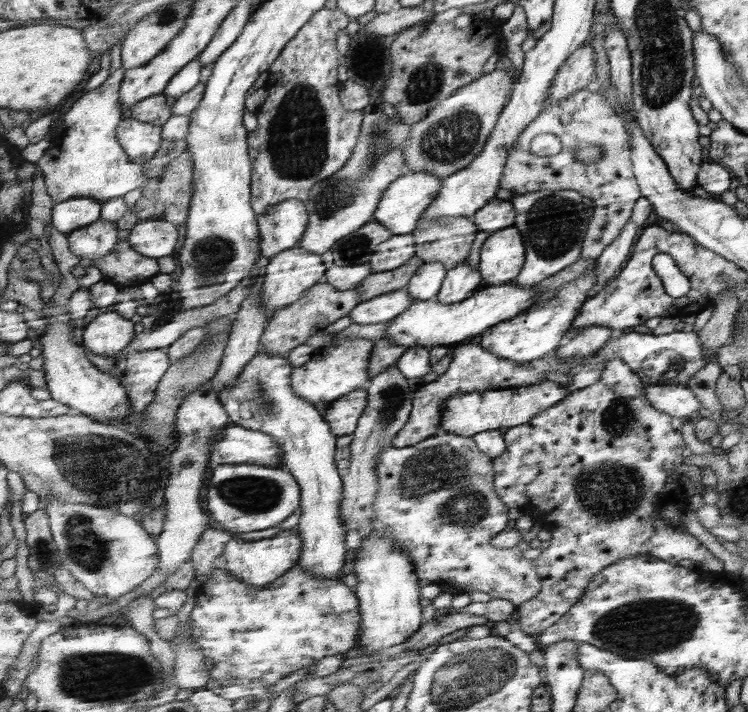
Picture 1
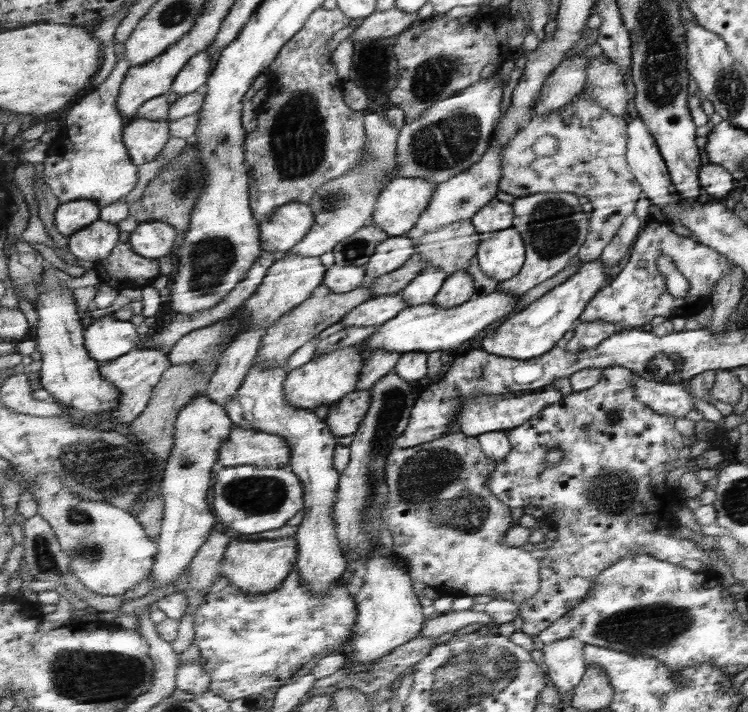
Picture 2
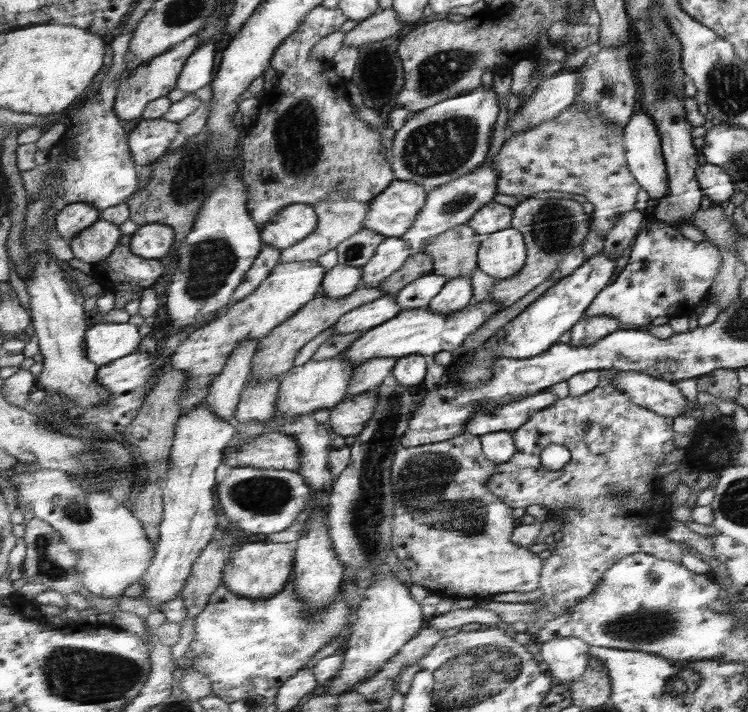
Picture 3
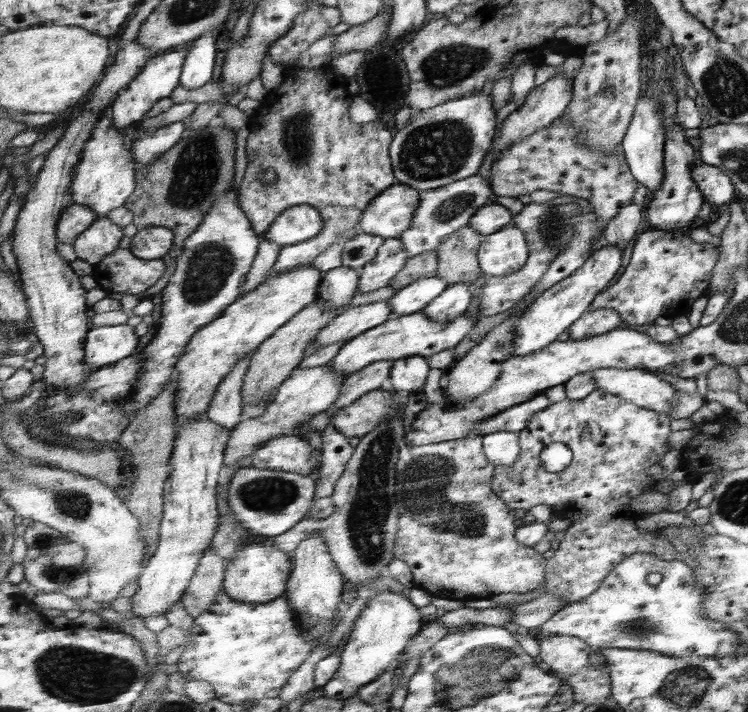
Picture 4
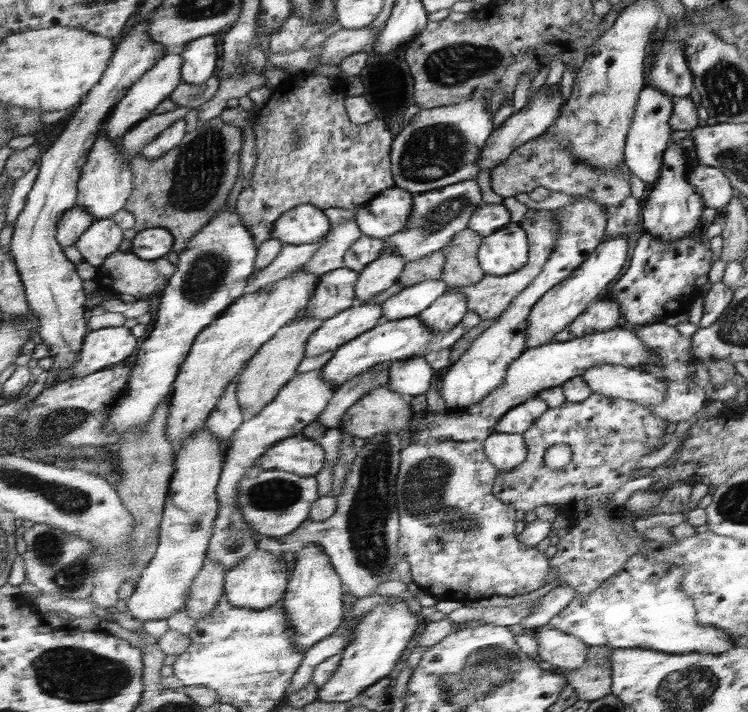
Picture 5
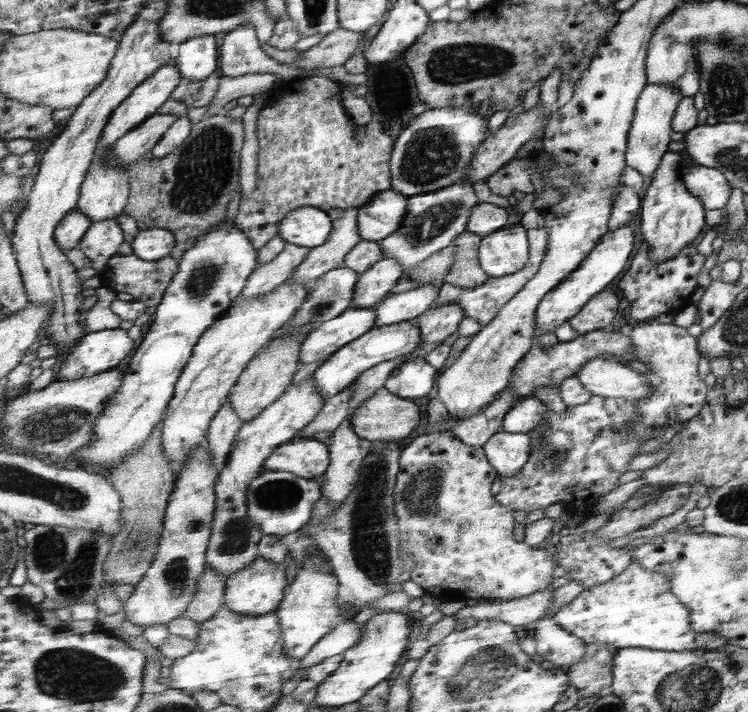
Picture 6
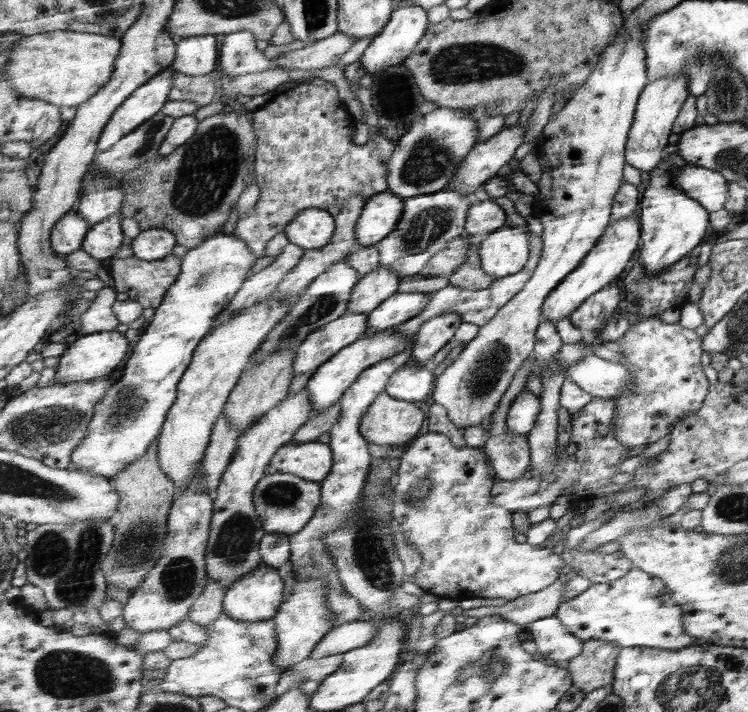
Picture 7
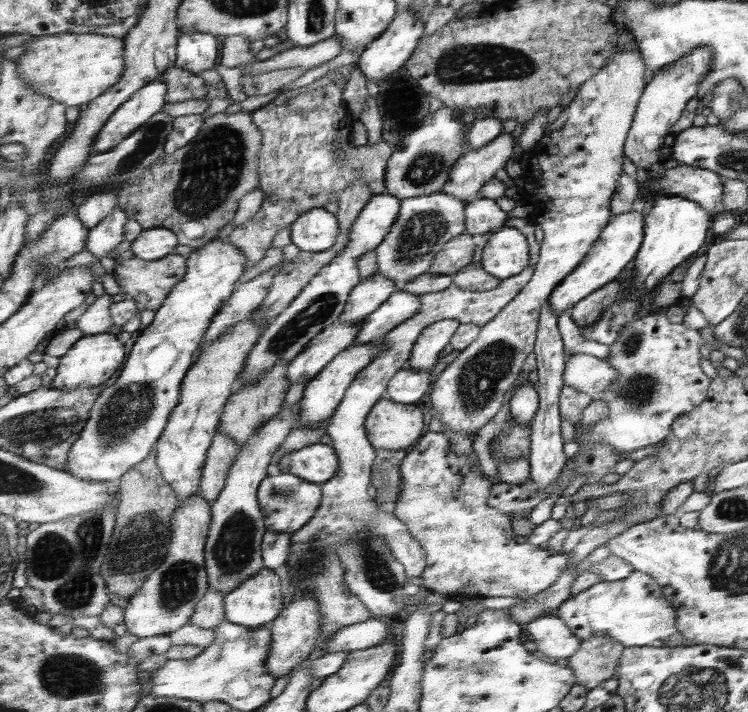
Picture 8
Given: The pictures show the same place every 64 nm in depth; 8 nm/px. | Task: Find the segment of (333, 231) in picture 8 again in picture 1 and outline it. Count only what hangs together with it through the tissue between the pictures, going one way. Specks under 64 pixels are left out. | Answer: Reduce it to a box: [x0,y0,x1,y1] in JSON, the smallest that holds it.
[258,198,309,257]

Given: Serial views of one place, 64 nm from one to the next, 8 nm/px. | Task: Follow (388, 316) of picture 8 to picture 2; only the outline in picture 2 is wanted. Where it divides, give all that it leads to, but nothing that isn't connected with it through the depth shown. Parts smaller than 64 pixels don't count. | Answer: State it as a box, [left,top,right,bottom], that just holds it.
[403,265,448,306]

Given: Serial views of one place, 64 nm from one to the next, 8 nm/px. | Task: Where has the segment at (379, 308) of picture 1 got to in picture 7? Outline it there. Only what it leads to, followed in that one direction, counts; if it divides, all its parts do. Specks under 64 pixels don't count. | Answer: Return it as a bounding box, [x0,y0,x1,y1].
[295,312,369,376]

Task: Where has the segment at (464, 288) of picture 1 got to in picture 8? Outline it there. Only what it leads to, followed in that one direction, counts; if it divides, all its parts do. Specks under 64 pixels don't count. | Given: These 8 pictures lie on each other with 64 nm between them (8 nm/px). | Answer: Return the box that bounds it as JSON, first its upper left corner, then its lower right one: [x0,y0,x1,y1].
[408,318,461,372]

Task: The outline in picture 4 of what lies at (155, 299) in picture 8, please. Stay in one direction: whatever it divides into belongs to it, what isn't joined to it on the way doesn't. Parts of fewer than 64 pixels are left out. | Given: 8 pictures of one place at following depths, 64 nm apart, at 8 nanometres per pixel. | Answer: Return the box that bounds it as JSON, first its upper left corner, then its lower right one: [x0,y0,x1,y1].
[93,248,167,294]

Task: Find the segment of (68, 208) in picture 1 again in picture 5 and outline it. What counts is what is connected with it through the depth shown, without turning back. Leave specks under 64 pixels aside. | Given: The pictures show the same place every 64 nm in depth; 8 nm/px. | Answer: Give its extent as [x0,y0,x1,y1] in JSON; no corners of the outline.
[58,205,95,247]

